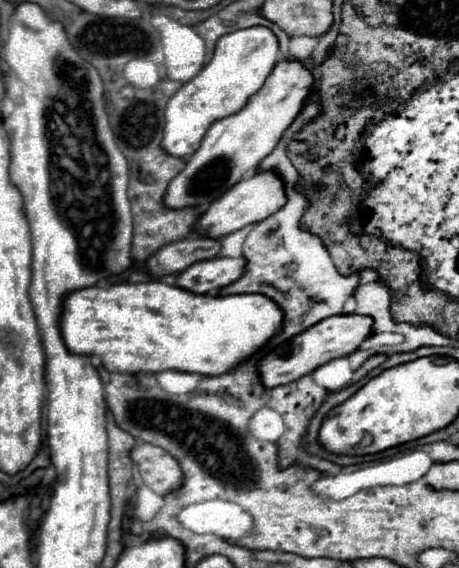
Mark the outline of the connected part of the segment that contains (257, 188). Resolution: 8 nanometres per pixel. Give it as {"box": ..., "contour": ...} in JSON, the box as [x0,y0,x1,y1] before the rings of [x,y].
{"box":[197,171,287,239],"contour":[[[257,171],[253,177],[239,181],[235,187],[231,187],[227,193],[223,193],[201,215],[201,219],[197,223],[197,231],[205,233],[207,237],[219,239],[233,231],[243,229],[245,225],[267,219],[267,215],[273,215],[275,211],[279,211],[279,207],[283,207],[283,203],[287,203],[287,195],[285,195],[285,183],[283,183],[281,175],[277,171]]]}

